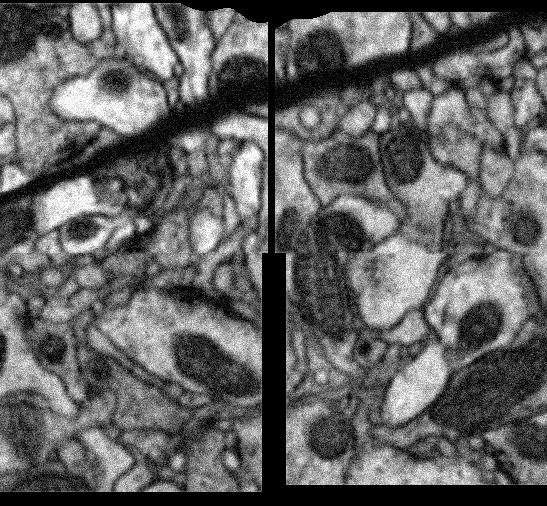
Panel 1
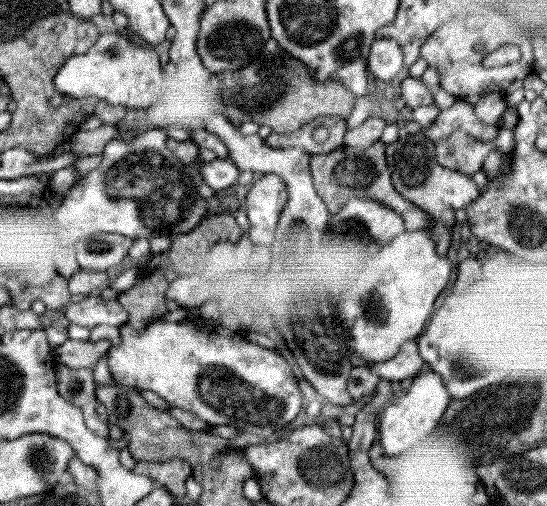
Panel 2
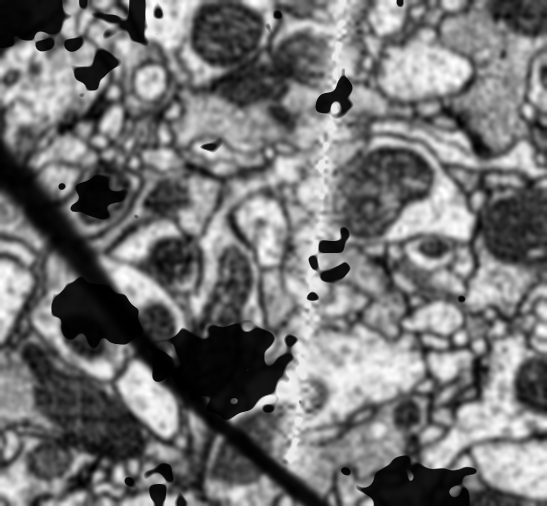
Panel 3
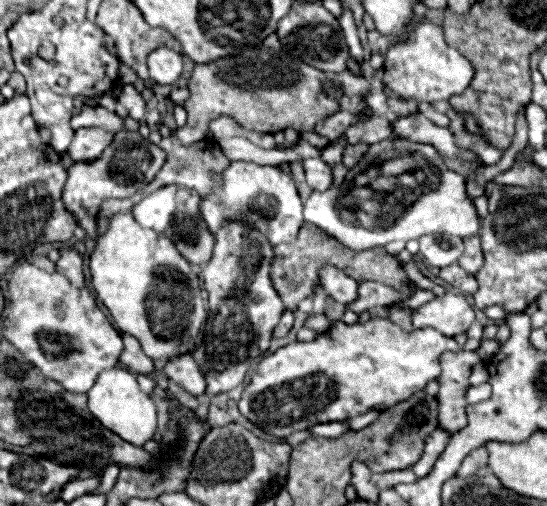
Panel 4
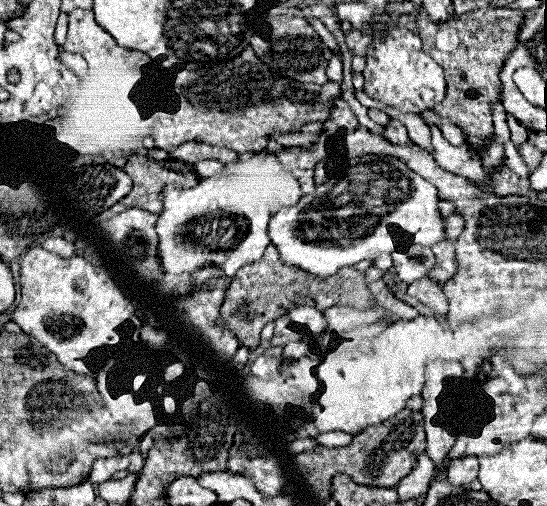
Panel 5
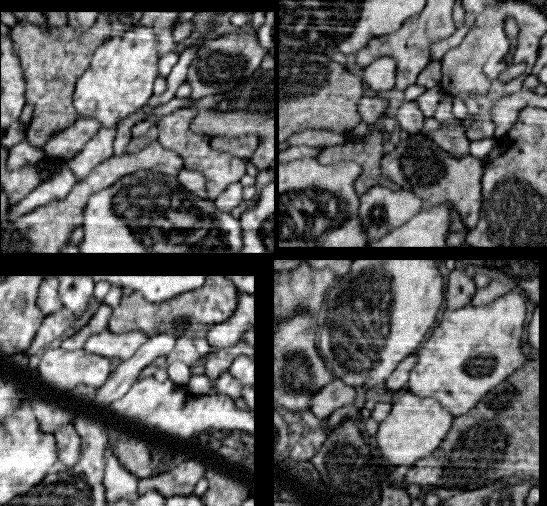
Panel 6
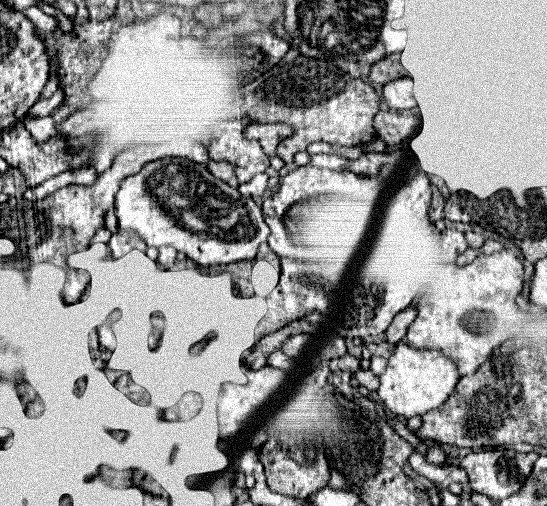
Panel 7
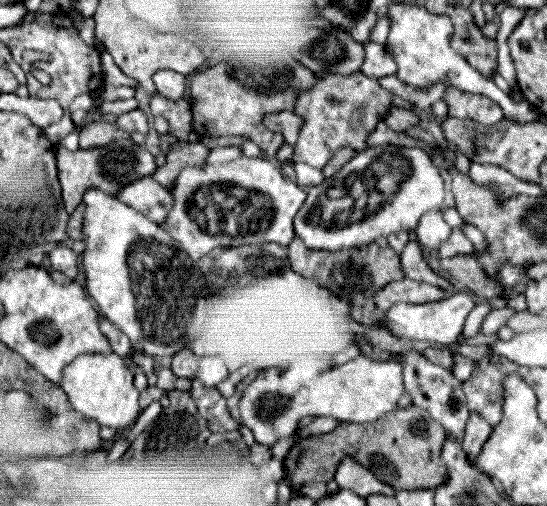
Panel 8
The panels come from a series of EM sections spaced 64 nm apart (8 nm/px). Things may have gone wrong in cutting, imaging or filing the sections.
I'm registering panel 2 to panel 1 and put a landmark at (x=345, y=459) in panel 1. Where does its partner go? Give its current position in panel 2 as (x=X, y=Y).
(x=337, y=491)

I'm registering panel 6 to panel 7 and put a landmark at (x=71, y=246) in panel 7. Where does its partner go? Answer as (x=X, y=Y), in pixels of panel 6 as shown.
(x=20, y=284)

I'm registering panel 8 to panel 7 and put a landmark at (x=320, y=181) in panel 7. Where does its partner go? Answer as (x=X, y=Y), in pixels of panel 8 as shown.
(x=241, y=172)

